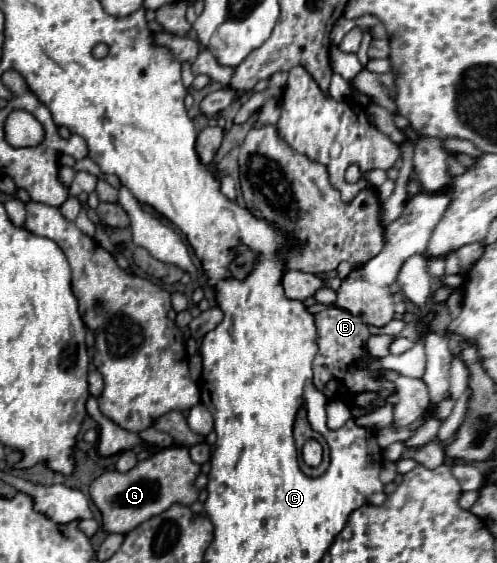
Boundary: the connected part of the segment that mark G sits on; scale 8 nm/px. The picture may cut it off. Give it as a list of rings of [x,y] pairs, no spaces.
[[[169,446],[159,450],[147,460],[141,460],[137,468],[129,472],[105,472],[97,480],[93,480],[89,494],[93,504],[103,514],[103,528],[107,532],[119,532],[127,534],[137,524],[149,520],[149,516],[155,516],[157,512],[163,512],[171,504],[193,504],[199,496],[199,490],[195,488],[195,478],[199,474],[199,464],[195,464],[189,458],[189,450],[181,446]]]

